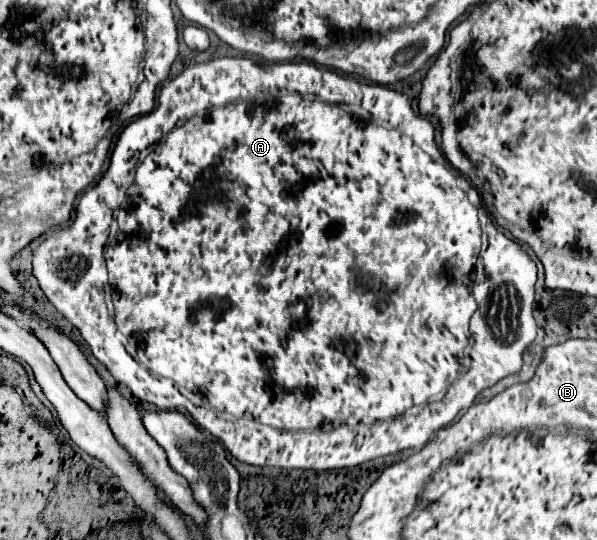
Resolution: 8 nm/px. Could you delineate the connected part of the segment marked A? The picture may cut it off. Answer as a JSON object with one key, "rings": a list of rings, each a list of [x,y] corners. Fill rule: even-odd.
{"rings":[[[225,56],[225,58],[215,58],[215,60],[209,60],[209,62],[203,62],[203,64],[193,64],[193,66],[189,66],[189,68],[185,68],[185,70],[183,70],[183,72],[181,72],[181,74],[179,74],[179,76],[177,76],[177,78],[173,78],[173,80],[169,80],[169,82],[167,82],[167,84],[165,84],[165,86],[163,86],[163,88],[161,88],[161,92],[159,92],[159,100],[157,100],[157,108],[155,108],[155,110],[153,110],[153,112],[149,112],[149,114],[145,114],[145,116],[139,116],[139,118],[135,118],[135,120],[133,120],[133,122],[131,122],[131,124],[129,124],[129,126],[127,126],[127,128],[125,128],[125,130],[123,130],[123,132],[121,132],[121,136],[119,136],[119,140],[117,140],[117,144],[115,144],[115,150],[113,150],[113,154],[111,154],[111,164],[109,164],[109,168],[107,168],[107,172],[105,172],[105,174],[103,174],[103,178],[101,178],[101,180],[99,180],[99,182],[97,182],[97,184],[95,184],[95,186],[91,186],[91,188],[87,188],[87,190],[85,190],[85,192],[83,192],[83,196],[81,196],[81,198],[79,198],[79,204],[77,204],[77,216],[75,216],[75,220],[73,220],[73,224],[71,224],[71,226],[69,226],[69,228],[57,228],[57,230],[51,230],[51,232],[47,232],[47,234],[43,234],[43,236],[41,236],[41,238],[39,238],[39,244],[37,244],[37,248],[35,248],[35,254],[33,254],[33,274],[35,274],[35,278],[37,278],[37,282],[39,282],[39,286],[41,286],[41,290],[43,290],[43,292],[45,292],[45,296],[47,296],[47,298],[49,298],[49,302],[51,302],[51,304],[53,304],[53,306],[55,306],[55,308],[57,308],[57,310],[59,310],[59,312],[61,312],[61,314],[63,314],[63,316],[65,316],[65,318],[67,318],[67,320],[69,320],[69,322],[71,322],[71,324],[73,324],[73,326],[75,326],[75,328],[77,328],[77,330],[79,330],[79,332],[81,332],[81,336],[83,336],[83,338],[85,338],[85,342],[87,342],[87,344],[89,344],[89,346],[91,346],[91,352],[93,352],[93,356],[95,356],[95,358],[97,358],[97,360],[99,360],[99,362],[103,362],[103,364],[105,364],[105,366],[107,366],[107,370],[109,370],[109,372],[111,372],[111,374],[113,374],[113,376],[115,376],[115,378],[117,378],[117,380],[119,380],[119,382],[123,382],[123,384],[125,384],[125,386],[127,386],[127,388],[129,388],[129,390],[131,390],[131,392],[133,392],[133,396],[135,396],[135,398],[137,398],[137,400],[141,400],[141,402],[149,402],[149,404],[155,404],[155,406],[157,406],[157,408],[159,408],[159,410],[179,410],[179,412],[183,412],[183,414],[185,414],[185,412],[187,412],[187,414],[189,414],[189,416],[191,416],[191,420],[193,420],[193,422],[195,422],[195,424],[197,424],[197,426],[199,426],[199,428],[205,428],[205,430],[209,430],[209,432],[211,432],[211,434],[213,434],[213,436],[215,436],[215,438],[219,438],[219,440],[221,440],[221,442],[223,442],[223,444],[225,444],[225,448],[227,448],[227,450],[229,450],[229,452],[231,452],[231,456],[233,456],[233,458],[235,458],[235,460],[239,460],[239,462],[245,462],[245,464],[253,464],[253,466],[275,466],[275,468],[305,468],[305,470],[309,470],[309,468],[313,468],[313,470],[333,470],[333,468],[347,468],[347,466],[357,466],[357,464],[363,464],[363,462],[367,462],[367,460],[373,460],[373,458],[379,458],[379,456],[387,456],[387,455],[390,455],[390,454],[395,454],[395,453],[397,453],[397,452],[400,452],[400,451],[402,451],[402,450],[407,450],[407,458],[408,458],[408,457],[409,457],[409,456],[411,456],[411,455],[412,455],[412,454],[414,454],[414,453],[416,453],[416,452],[417,452],[417,451],[418,451],[418,452],[419,452],[419,451],[420,451],[420,450],[421,450],[421,449],[422,449],[422,448],[423,448],[423,447],[424,447],[424,446],[425,446],[425,444],[427,444],[427,442],[430,442],[430,441],[431,441],[431,438],[435,438],[435,434],[437,434],[437,430],[440,430],[440,429],[441,429],[441,428],[447,428],[447,426],[451,426],[451,424],[455,424],[455,422],[457,422],[457,420],[459,420],[459,418],[461,418],[461,416],[464,416],[464,415],[465,415],[465,414],[466,414],[466,413],[467,413],[467,411],[468,411],[468,410],[469,410],[469,408],[470,408],[470,407],[471,407],[471,406],[473,406],[473,405],[475,405],[475,404],[481,404],[481,402],[489,402],[489,400],[491,400],[491,398],[494,398],[494,397],[495,397],[495,396],[496,396],[496,395],[497,395],[497,394],[499,394],[499,392],[503,392],[503,390],[507,390],[507,388],[511,388],[511,386],[515,386],[515,384],[525,384],[525,382],[529,382],[529,380],[531,380],[531,378],[533,378],[533,376],[535,376],[535,372],[536,372],[536,369],[537,369],[537,367],[538,367],[538,366],[539,366],[539,364],[540,364],[540,363],[541,363],[541,361],[542,361],[542,358],[543,358],[543,354],[544,354],[544,350],[543,350],[543,352],[541,352],[541,344],[535,344],[535,340],[537,340],[537,324],[535,324],[535,321],[536,321],[536,320],[535,320],[535,318],[533,318],[533,286],[535,286],[535,280],[537,280],[537,268],[535,268],[535,262],[533,262],[533,260],[531,260],[531,258],[529,258],[529,256],[527,256],[527,252],[525,252],[525,250],[523,250],[523,248],[521,248],[521,246],[519,246],[519,244],[517,244],[517,242],[513,242],[513,240],[509,240],[509,238],[507,238],[507,236],[505,236],[505,234],[503,234],[503,232],[499,232],[499,230],[497,230],[497,228],[495,228],[495,224],[493,224],[493,222],[491,222],[491,218],[489,218],[489,214],[487,214],[487,210],[485,210],[485,208],[483,208],[483,204],[481,204],[481,198],[479,198],[479,194],[478,194],[478,193],[477,193],[477,191],[476,191],[476,189],[475,189],[475,188],[473,188],[473,187],[472,187],[472,186],[471,186],[471,184],[470,184],[470,182],[467,182],[467,180],[465,180],[465,178],[463,178],[463,176],[461,176],[461,174],[460,174],[460,172],[458,172],[458,171],[457,171],[457,170],[456,170],[456,169],[453,169],[453,170],[451,170],[451,168],[449,168],[449,167],[450,167],[450,164],[449,164],[449,163],[448,163],[448,161],[447,161],[447,159],[446,159],[446,158],[445,158],[445,156],[444,156],[444,155],[443,155],[443,153],[442,153],[442,152],[441,152],[441,150],[439,150],[439,148],[437,148],[437,144],[435,144],[435,128],[433,128],[433,124],[431,124],[431,122],[429,122],[429,120],[427,120],[427,118],[425,118],[425,116],[415,116],[415,112],[413,112],[413,110],[411,110],[411,104],[409,104],[409,100],[407,100],[407,96],[405,96],[405,94],[401,94],[401,92],[395,92],[395,90],[391,90],[391,88],[387,88],[387,86],[381,86],[381,84],[363,84],[363,82],[359,82],[359,80],[355,80],[355,78],[349,78],[349,76],[339,76],[339,74],[337,74],[337,72],[333,72],[333,70],[327,70],[327,68],[317,68],[317,66],[315,66],[315,64],[311,64],[311,62],[297,62],[297,60],[295,60],[295,62],[273,62],[273,64],[269,64],[269,62],[259,62],[259,60],[253,60],[253,58],[233,58],[233,56]],[[153,144],[157,144],[157,146],[155,146],[155,148],[153,148],[153,150],[151,150],[151,152],[149,152],[149,154],[147,154],[147,158],[145,158],[145,160],[143,160],[143,162],[141,162],[141,166],[139,166],[139,168],[137,168],[137,170],[135,170],[135,178],[133,178],[133,168],[135,168],[135,166],[137,166],[137,160],[139,160],[139,154],[141,154],[141,150],[145,150],[145,148],[147,148],[147,146],[151,146],[151,145],[153,145]],[[117,209],[119,209],[119,218],[117,218],[117,220],[119,220],[119,230],[117,230],[117,234],[115,234],[115,238],[113,238],[113,240],[111,240],[111,242],[109,242],[109,248],[107,248],[107,260],[105,260],[105,246],[107,246],[107,243],[108,243],[108,238],[109,238],[109,226],[111,226],[111,222],[112,222],[112,221],[113,221],[113,219],[114,219],[114,212],[115,212],[115,210],[117,210]],[[113,284],[117,284],[117,286],[119,286],[119,288],[115,288],[115,290],[119,290],[119,292],[117,292],[117,300],[113,300],[113,304],[112,304],[112,293],[113,293],[113,291],[112,291],[112,288],[111,288],[111,286],[113,286]],[[115,304],[117,304],[117,306],[123,306],[123,304],[125,304],[125,312],[127,312],[127,314],[129,314],[129,316],[125,316],[125,328],[127,328],[127,334],[129,334],[129,335],[118,335],[118,333],[117,333],[117,330],[119,330],[119,328],[113,328],[113,322],[115,322],[115,313],[114,313],[114,312],[113,312],[113,306],[115,306]],[[517,374],[525,374],[525,382],[515,382],[515,380],[513,380],[513,378],[515,378],[515,376],[517,376]]]}

